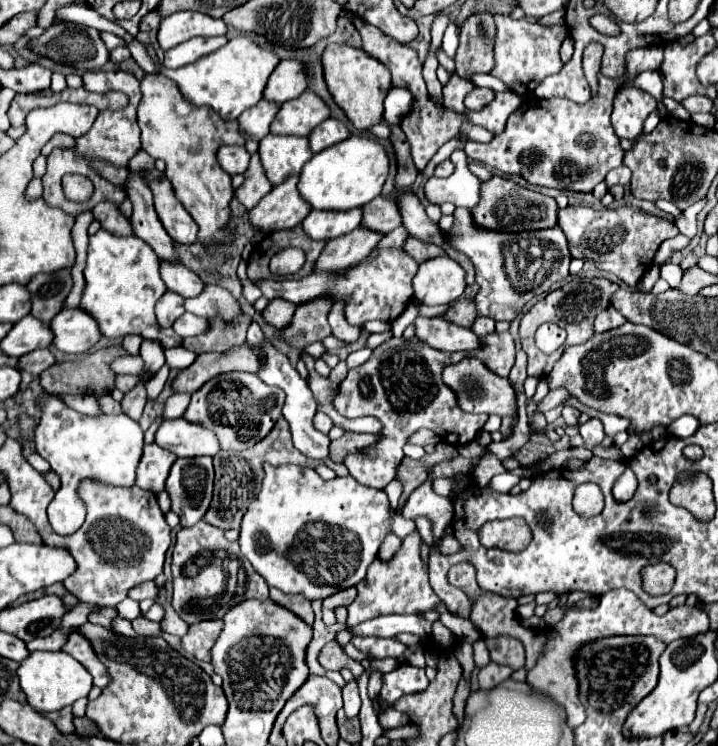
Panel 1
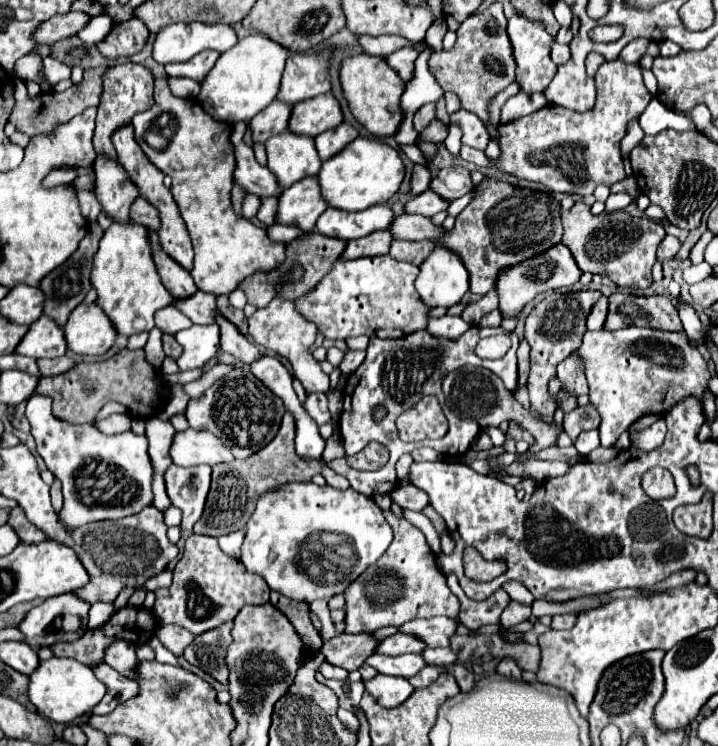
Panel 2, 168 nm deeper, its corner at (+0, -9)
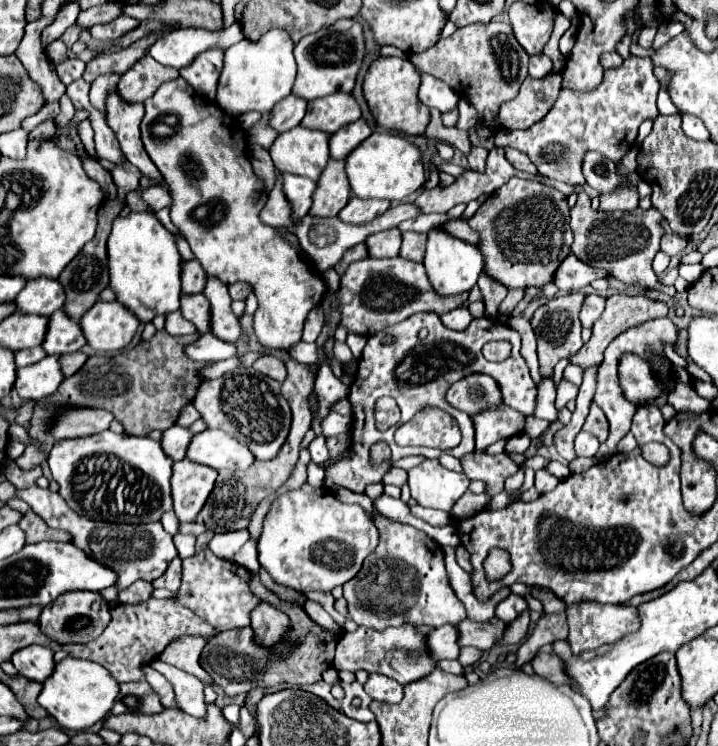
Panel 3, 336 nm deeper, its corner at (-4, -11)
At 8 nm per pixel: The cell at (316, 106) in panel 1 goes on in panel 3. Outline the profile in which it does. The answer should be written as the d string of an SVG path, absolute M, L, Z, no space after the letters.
M329 94L309 102L301 126L335 134L339 128L359 118L361 118L361 106L351 94Z

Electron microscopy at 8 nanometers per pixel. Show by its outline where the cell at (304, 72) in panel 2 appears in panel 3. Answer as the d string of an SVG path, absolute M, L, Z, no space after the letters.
M341 18L333 22L329 28L321 28L315 34L307 34L295 46L295 60L299 72L293 86L293 94L305 100L315 100L335 92L351 92L357 82L357 74L363 66L363 58L365 58L363 26L353 18Z

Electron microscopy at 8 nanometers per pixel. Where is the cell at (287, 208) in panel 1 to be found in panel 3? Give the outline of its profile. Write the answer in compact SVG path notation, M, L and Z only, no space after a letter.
M329 158L313 196L313 216L337 216L351 198L351 186L345 174L345 160Z

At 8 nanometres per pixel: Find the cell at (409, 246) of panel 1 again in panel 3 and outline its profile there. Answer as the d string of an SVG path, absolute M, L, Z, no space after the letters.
M403 232L403 246L401 246L401 256L413 262L423 262L425 256L425 244L427 236L419 232Z

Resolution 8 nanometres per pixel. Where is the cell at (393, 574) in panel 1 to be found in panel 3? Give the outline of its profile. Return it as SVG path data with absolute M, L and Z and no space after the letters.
M375 516L375 526L379 530L379 544L373 554L363 562L363 568L353 580L343 586L343 596L347 600L349 618L367 628L383 630L401 624L459 624L465 620L465 608L457 600L443 564L443 550L437 542L429 540L425 532L403 524L389 524Z

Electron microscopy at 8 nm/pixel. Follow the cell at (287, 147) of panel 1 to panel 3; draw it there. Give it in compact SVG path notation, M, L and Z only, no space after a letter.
M295 126L277 136L269 148L273 164L285 174L307 176L319 180L329 160L329 134Z

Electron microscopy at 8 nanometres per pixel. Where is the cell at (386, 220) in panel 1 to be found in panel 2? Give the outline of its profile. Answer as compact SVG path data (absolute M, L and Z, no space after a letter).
M401 214L395 216L389 232L393 238L401 240L439 240L441 232L445 232L441 226L433 226L429 218L415 216L415 214Z

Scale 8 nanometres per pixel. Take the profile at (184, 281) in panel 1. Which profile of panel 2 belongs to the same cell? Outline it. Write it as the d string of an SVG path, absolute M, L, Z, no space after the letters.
M197 290L193 296L173 300L173 306L177 306L185 316L191 318L193 324L211 324L215 314L215 296L209 292Z

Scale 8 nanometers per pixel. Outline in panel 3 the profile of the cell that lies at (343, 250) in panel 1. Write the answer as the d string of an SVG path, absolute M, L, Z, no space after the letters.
M391 228L391 230L369 236L367 248L369 248L369 256L373 256L373 258L399 256L399 248L401 248L401 232L399 232L399 228Z

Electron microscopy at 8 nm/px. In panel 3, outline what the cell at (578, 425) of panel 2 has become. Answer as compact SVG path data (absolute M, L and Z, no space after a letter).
M591 404L591 412L585 420L585 426L583 426L585 432L591 432L599 438L599 442L605 442L607 436L609 436L609 424L607 424L607 418L605 414L601 412L601 408L597 404Z

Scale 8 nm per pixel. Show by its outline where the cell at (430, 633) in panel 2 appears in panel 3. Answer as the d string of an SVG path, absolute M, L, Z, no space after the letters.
M465 618L457 624L457 630L461 632L461 646L475 646L481 650L495 648L503 638L505 628L507 622L499 618L491 618L487 622L473 622Z

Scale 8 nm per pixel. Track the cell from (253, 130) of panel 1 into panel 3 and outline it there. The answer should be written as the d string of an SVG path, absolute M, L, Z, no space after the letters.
M287 96L285 100L281 100L275 108L273 108L273 114L271 114L271 120L269 124L281 134L285 130L291 130L295 128L303 116L307 112L307 100L299 98L299 96Z

